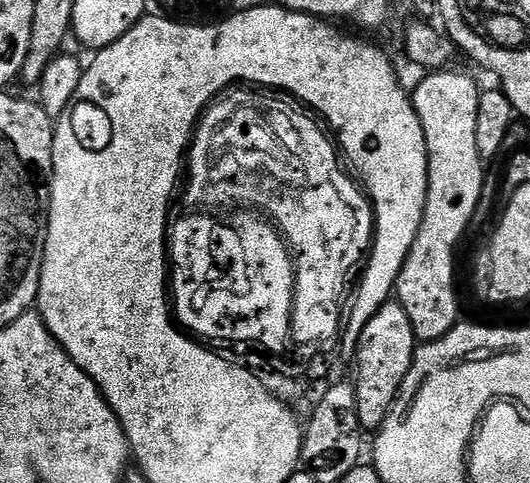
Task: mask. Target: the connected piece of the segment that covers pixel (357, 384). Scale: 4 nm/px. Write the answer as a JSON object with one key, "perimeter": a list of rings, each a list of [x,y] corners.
{"perimeter":[[[398,300],[386,302],[375,313],[373,320],[365,324],[353,357],[355,411],[364,431],[378,431],[389,416],[401,392],[401,384],[405,384],[405,376],[409,376],[409,368],[415,359],[416,349],[417,339],[413,332],[413,324],[409,324],[409,312],[405,312],[405,308]]]}

